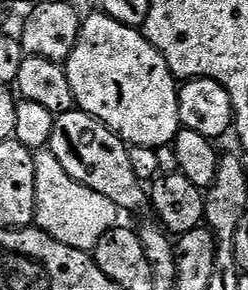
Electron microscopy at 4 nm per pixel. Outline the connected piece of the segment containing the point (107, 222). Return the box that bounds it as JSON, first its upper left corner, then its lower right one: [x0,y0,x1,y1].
[34,149,121,252]

